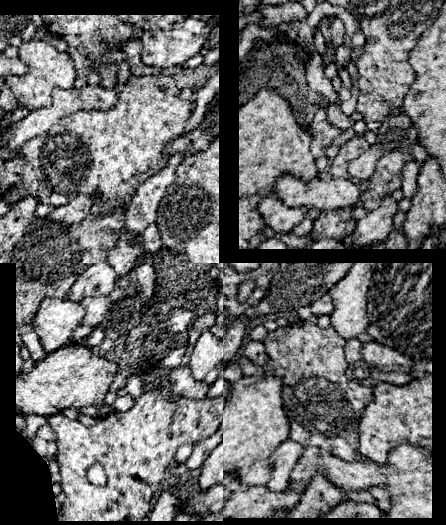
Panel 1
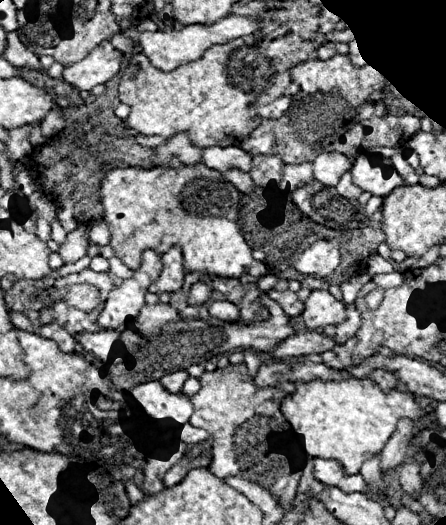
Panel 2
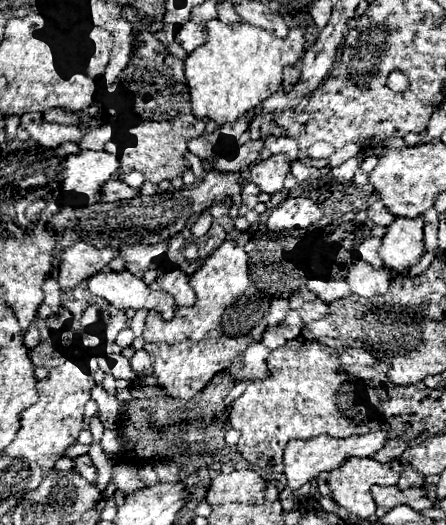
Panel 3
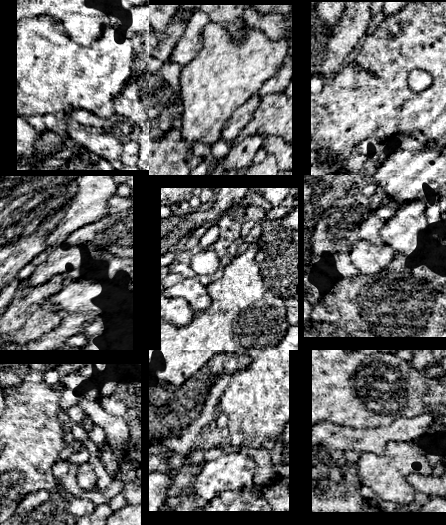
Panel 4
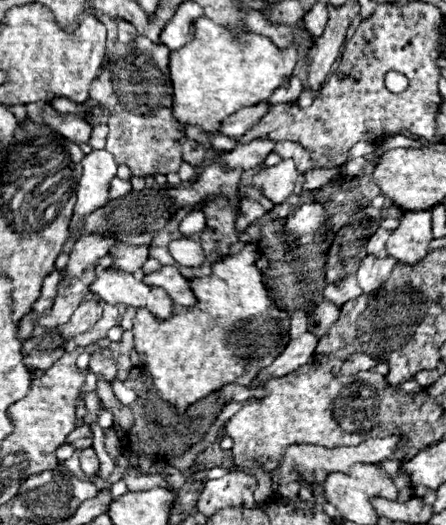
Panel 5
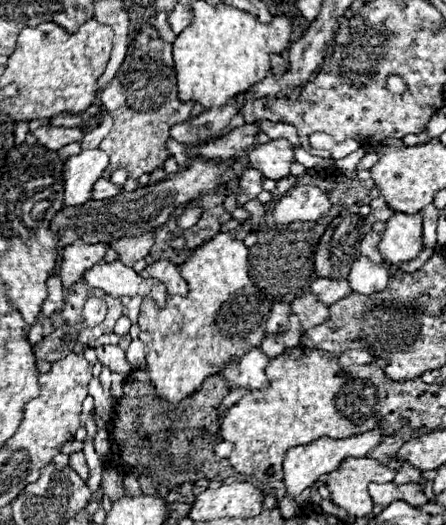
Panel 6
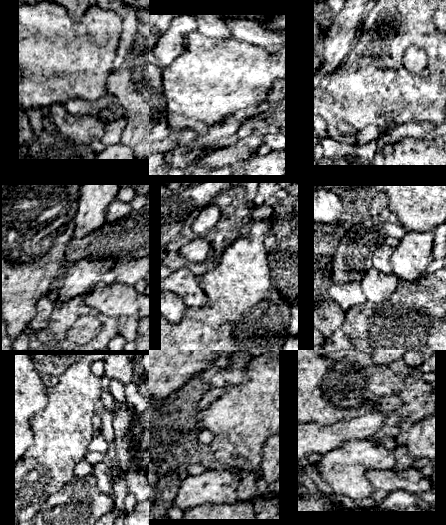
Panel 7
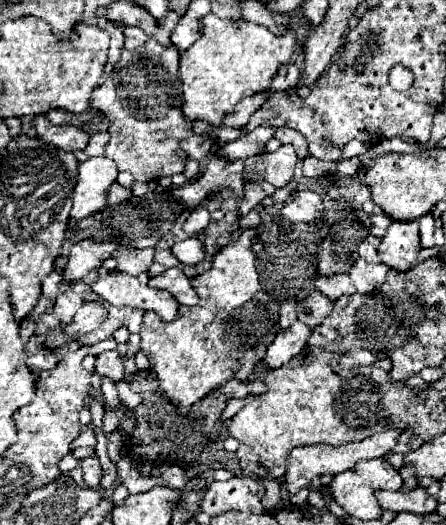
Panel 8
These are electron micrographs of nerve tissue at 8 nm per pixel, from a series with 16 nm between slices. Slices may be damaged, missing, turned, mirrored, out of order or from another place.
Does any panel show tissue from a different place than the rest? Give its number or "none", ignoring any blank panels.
none

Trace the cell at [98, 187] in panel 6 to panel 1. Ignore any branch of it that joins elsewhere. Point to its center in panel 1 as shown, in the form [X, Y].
[325, 305]

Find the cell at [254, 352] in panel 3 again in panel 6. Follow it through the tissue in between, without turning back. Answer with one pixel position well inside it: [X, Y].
[250, 372]

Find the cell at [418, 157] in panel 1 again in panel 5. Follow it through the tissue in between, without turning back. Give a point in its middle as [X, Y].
[25, 328]

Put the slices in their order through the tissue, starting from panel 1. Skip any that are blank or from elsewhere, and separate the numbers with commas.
1, 4, 5, 8, 7, 2, 3, 6

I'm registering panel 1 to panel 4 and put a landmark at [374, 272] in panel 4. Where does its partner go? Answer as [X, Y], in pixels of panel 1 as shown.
[89, 267]

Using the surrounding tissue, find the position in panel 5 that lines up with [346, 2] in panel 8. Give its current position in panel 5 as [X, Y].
[343, 12]

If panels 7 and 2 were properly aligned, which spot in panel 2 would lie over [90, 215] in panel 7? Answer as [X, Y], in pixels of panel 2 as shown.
[152, 396]

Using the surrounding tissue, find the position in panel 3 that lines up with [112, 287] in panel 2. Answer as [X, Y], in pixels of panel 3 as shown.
[122, 311]

